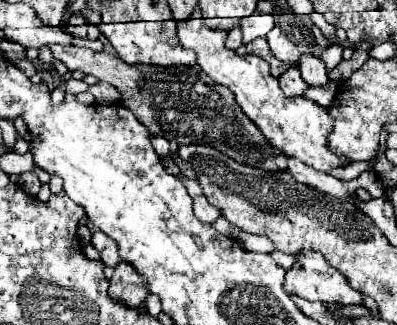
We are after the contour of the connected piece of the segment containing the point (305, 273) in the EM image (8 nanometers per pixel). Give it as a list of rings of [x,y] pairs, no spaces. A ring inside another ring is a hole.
[[[300,251],[300,253],[296,253],[296,263],[294,263],[292,269],[286,271],[286,277],[284,277],[284,291],[288,295],[304,297],[308,301],[322,301],[322,303],[338,301],[342,305],[358,305],[358,303],[362,303],[362,293],[352,289],[350,283],[342,277],[342,273],[336,271],[334,267],[330,267],[326,263],[326,259],[316,251]]]

